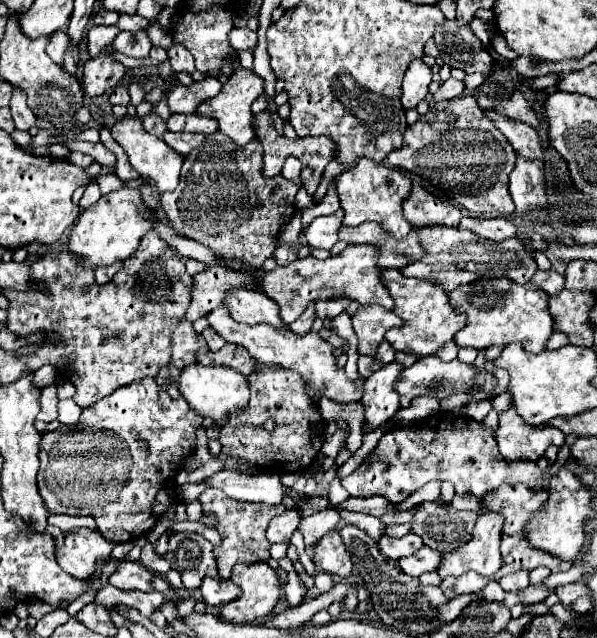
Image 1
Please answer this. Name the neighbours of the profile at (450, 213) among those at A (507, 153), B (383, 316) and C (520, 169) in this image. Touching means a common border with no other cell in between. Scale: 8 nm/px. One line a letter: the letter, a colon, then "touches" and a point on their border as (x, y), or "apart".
A: touches (459, 205)
B: apart
C: apart

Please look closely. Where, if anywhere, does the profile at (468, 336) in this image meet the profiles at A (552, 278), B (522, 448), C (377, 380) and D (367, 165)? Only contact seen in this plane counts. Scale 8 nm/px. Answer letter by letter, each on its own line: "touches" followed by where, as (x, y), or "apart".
A: touches (541, 289)
B: apart
C: apart
D: apart

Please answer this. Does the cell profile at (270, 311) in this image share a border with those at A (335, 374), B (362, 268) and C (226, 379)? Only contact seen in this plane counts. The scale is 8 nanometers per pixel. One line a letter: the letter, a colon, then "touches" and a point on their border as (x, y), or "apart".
A: touches (248, 323)
B: touches (277, 305)
C: apart

